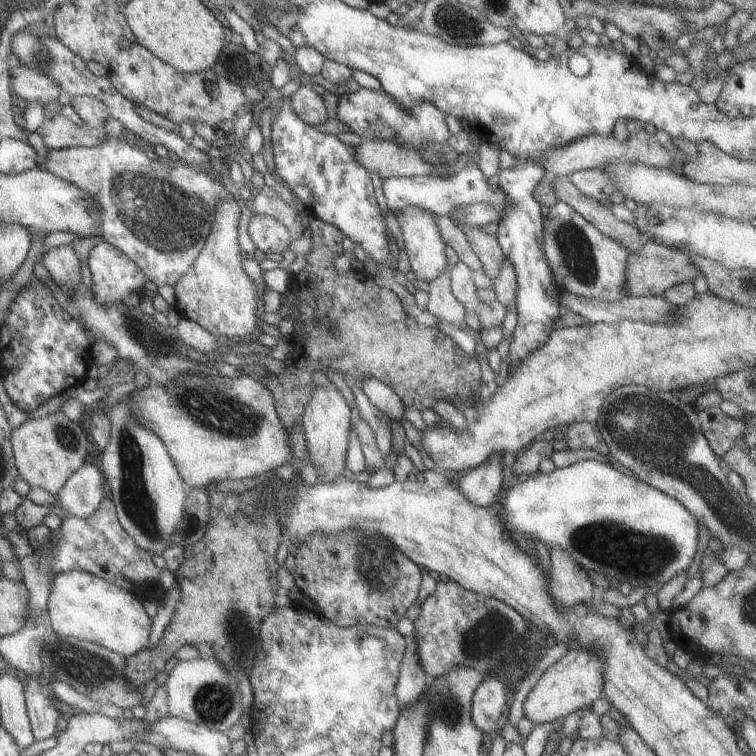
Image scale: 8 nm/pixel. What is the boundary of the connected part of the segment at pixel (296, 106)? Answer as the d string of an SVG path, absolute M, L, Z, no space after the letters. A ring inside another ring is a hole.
M301 85L301 87L292 94L290 106L294 114L303 120L306 124L316 126L324 124L327 119L326 104L324 99L317 93L315 86Z

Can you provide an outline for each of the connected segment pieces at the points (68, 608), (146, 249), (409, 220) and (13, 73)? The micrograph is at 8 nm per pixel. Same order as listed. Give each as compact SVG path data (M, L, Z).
M84 570L62 572L52 580L47 612L52 630L58 636L98 644L126 659L146 648L152 630L152 618L146 613L139 595Z
M108 117L105 121L104 140L91 147L58 148L47 150L47 158L37 158L36 168L46 170L70 184L74 184L96 200L100 208L100 226L104 240L124 252L146 278L156 286L174 286L180 276L192 268L192 263L205 245L214 220L214 206L220 200L234 200L226 187L208 174L182 162L173 162L167 158L148 158L144 154L145 146L132 146L126 132L120 132L120 120Z
M403 206L394 213L402 232L405 252L411 262L411 270L416 278L420 281L432 282L438 276L449 272L451 266L448 266L446 257L446 239L440 238L439 224L436 224L436 218L432 218L435 214L418 206Z
M25 66L10 68L10 90L28 104L37 101L43 108L61 94L60 86L50 76Z

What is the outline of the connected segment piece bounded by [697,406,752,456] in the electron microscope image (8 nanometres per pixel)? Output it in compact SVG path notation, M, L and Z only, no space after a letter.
M708 406L697 411L700 420L700 430L710 444L710 448L720 456L730 450L748 431L752 430L749 424L726 415L719 406Z

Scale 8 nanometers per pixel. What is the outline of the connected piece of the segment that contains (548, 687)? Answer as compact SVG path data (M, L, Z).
M570 648L560 660L556 660L542 673L536 685L528 693L523 703L524 717L534 726L552 724L556 720L564 721L572 712L592 705L592 702L600 698L604 688L602 666L604 660L600 660L600 654L588 648Z

